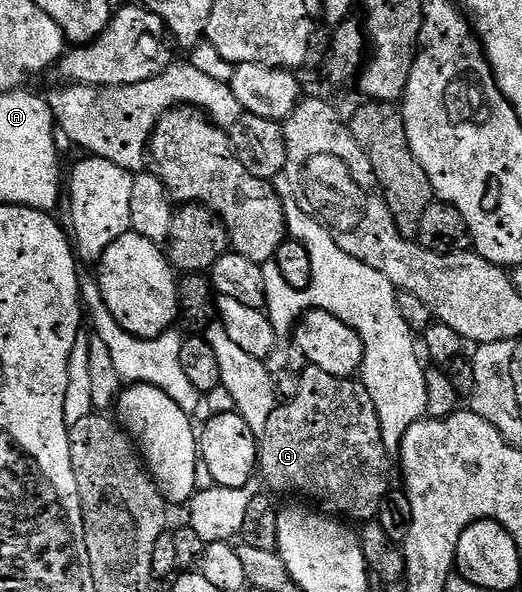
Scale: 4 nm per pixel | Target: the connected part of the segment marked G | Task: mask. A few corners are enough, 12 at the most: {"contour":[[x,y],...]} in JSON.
{"contour":[[304,368],[258,474],[348,520],[393,487],[375,399]]}

